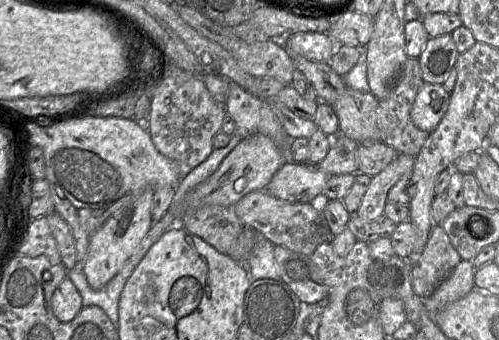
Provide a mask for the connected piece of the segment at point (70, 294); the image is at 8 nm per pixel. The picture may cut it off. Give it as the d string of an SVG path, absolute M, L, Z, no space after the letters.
M68 277L56 287L51 297L51 307L60 322L71 321L83 308L82 297Z

